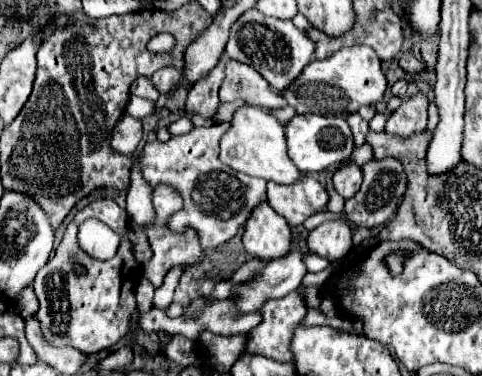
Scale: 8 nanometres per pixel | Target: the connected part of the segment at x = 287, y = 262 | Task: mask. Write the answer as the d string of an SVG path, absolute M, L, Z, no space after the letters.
M292 250L280 260L272 260L266 268L254 276L254 280L240 286L240 298L234 302L240 312L256 312L260 304L272 298L282 298L292 290L298 290L306 276L304 252Z

